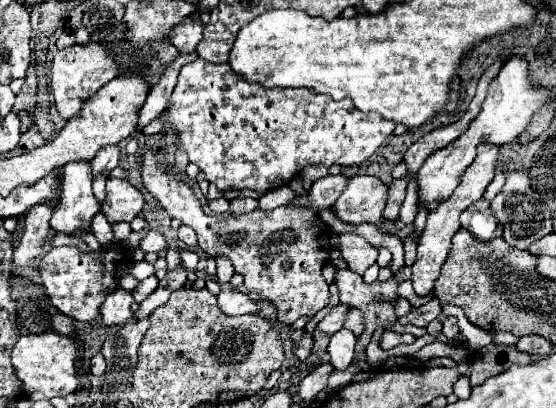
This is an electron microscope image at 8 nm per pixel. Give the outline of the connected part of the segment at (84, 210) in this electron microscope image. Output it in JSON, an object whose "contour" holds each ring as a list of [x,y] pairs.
{"contour":[[[70,162],[62,166],[62,194],[50,220],[52,230],[68,236],[90,232],[90,222],[98,212],[100,204],[92,194],[90,162]]]}

